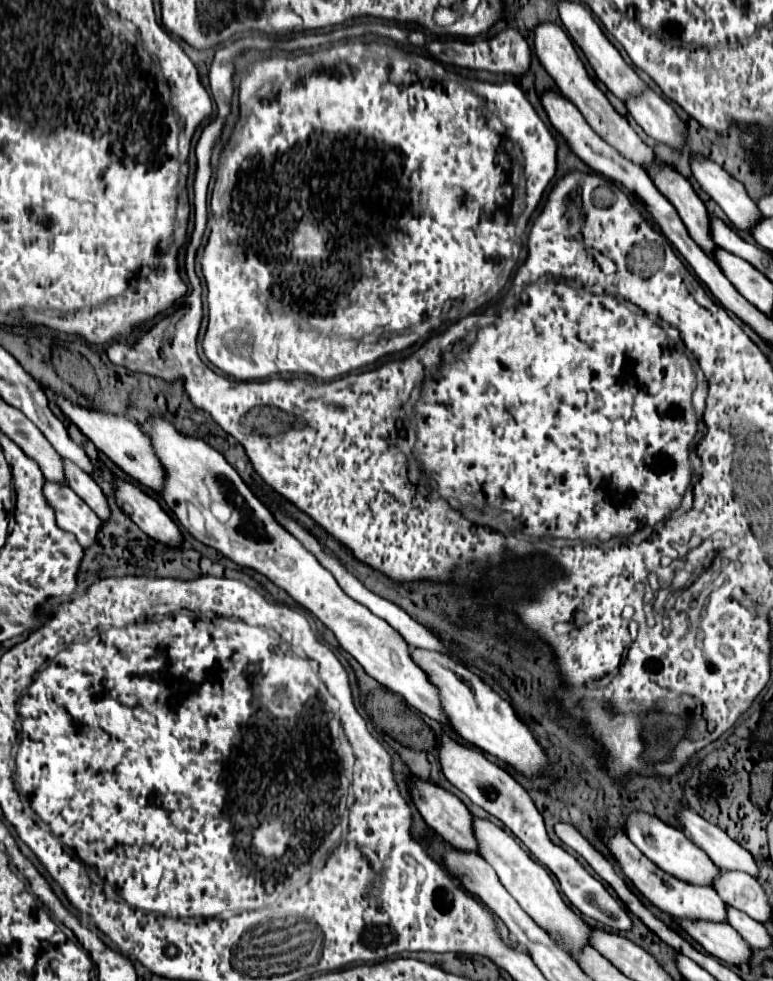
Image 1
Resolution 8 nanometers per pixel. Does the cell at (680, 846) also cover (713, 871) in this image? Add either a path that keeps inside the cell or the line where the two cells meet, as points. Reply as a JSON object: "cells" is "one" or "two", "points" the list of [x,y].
{"cells":"one","points":[[699,855]]}

